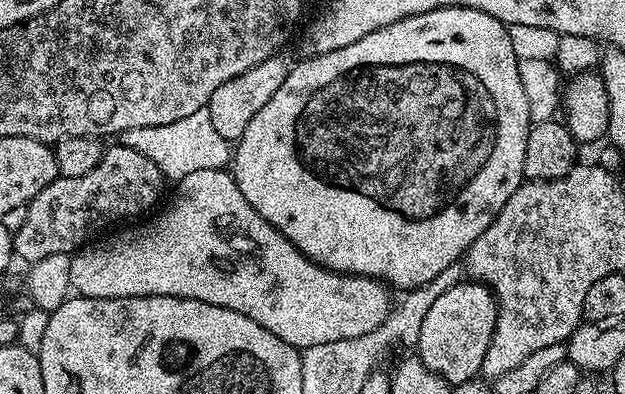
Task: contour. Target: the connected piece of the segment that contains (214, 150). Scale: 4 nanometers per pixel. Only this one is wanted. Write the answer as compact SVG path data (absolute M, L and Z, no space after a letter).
M206 108L171 124L127 129L118 136L118 142L119 145L134 148L135 151L150 157L164 176L173 182L179 182L189 174L205 168L223 169L232 158L231 145L215 131Z

